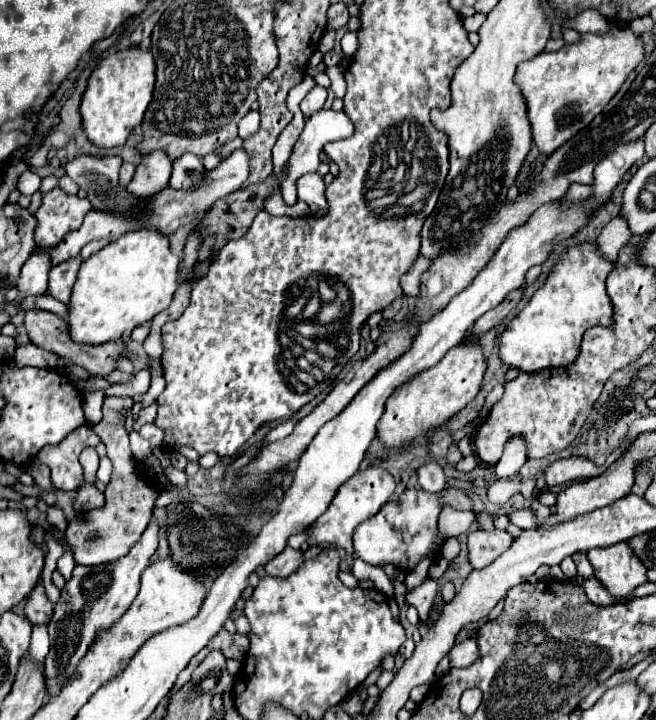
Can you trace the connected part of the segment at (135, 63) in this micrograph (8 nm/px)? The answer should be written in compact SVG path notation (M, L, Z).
M132 46L110 54L100 62L100 66L88 78L88 86L82 94L80 116L82 128L88 138L98 148L118 148L122 146L132 130L140 126L146 106L150 104L154 90L154 58L150 50L140 50Z

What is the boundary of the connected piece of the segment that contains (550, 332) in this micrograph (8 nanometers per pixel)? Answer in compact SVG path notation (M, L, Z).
M596 244L570 248L550 272L546 284L532 296L526 308L500 334L500 358L522 372L538 372L548 366L568 366L580 350L582 334L596 326L610 326L612 302L604 290L612 262L604 260Z

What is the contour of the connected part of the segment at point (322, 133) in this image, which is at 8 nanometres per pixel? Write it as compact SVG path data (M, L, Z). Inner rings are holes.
M320 110L320 112L310 116L310 120L306 122L300 138L296 140L296 144L292 148L292 154L290 154L290 160L288 160L288 174L282 180L282 198L284 198L286 204L294 204L298 200L298 196L296 196L296 182L298 182L298 178L308 174L308 172L316 172L318 170L318 166L320 166L320 150L324 148L324 144L332 142L332 140L348 138L350 134L354 134L354 126L352 126L350 118L346 118L344 112Z

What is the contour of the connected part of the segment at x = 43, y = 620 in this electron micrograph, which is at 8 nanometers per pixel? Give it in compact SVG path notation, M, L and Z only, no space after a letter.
M40 580L38 586L28 596L28 602L26 602L26 608L24 608L26 618L32 624L48 624L50 614L52 614L52 608L54 608L54 604L48 600L46 590L44 590L42 580Z

